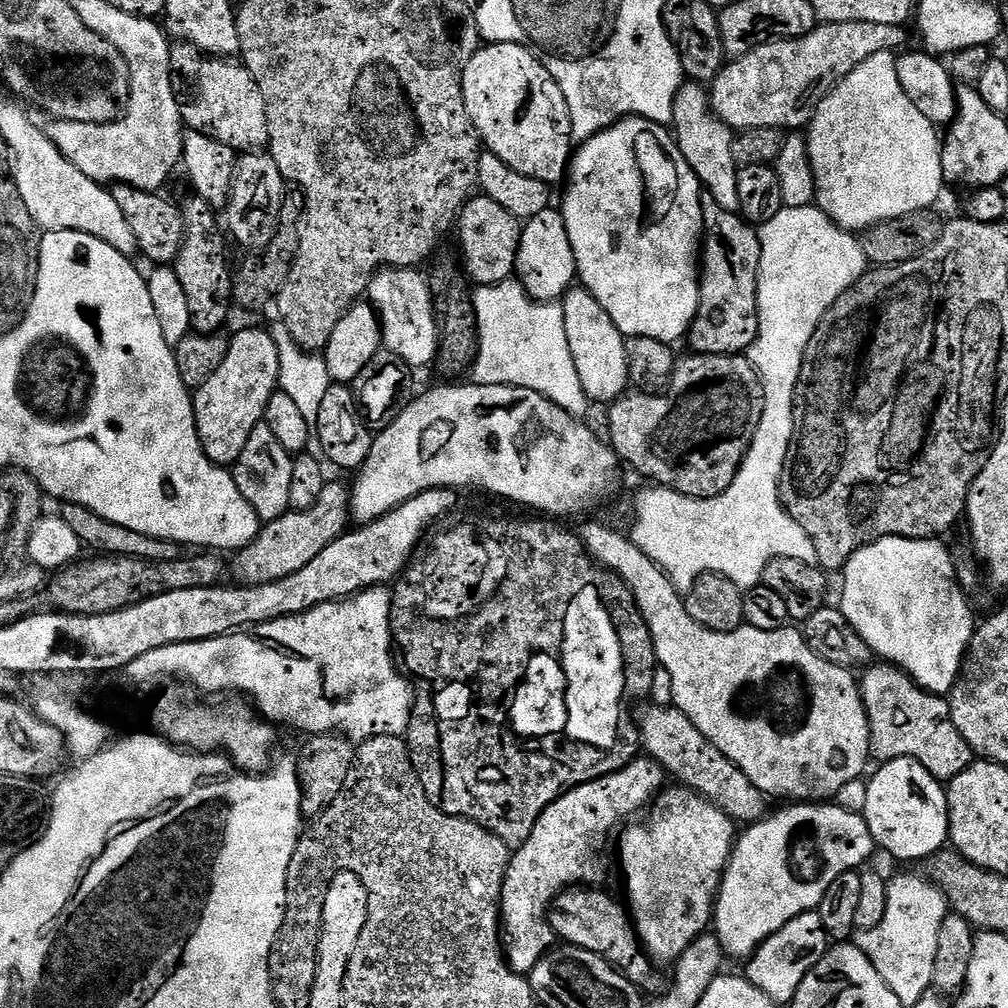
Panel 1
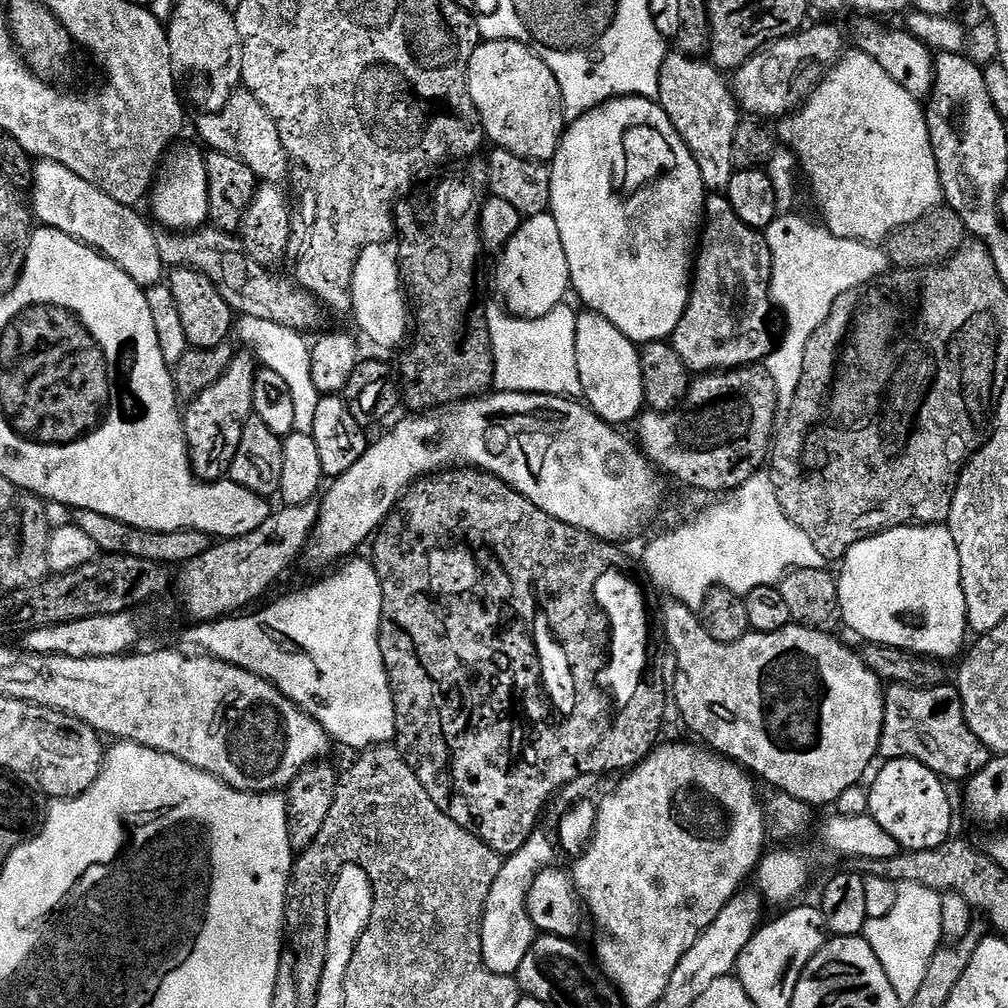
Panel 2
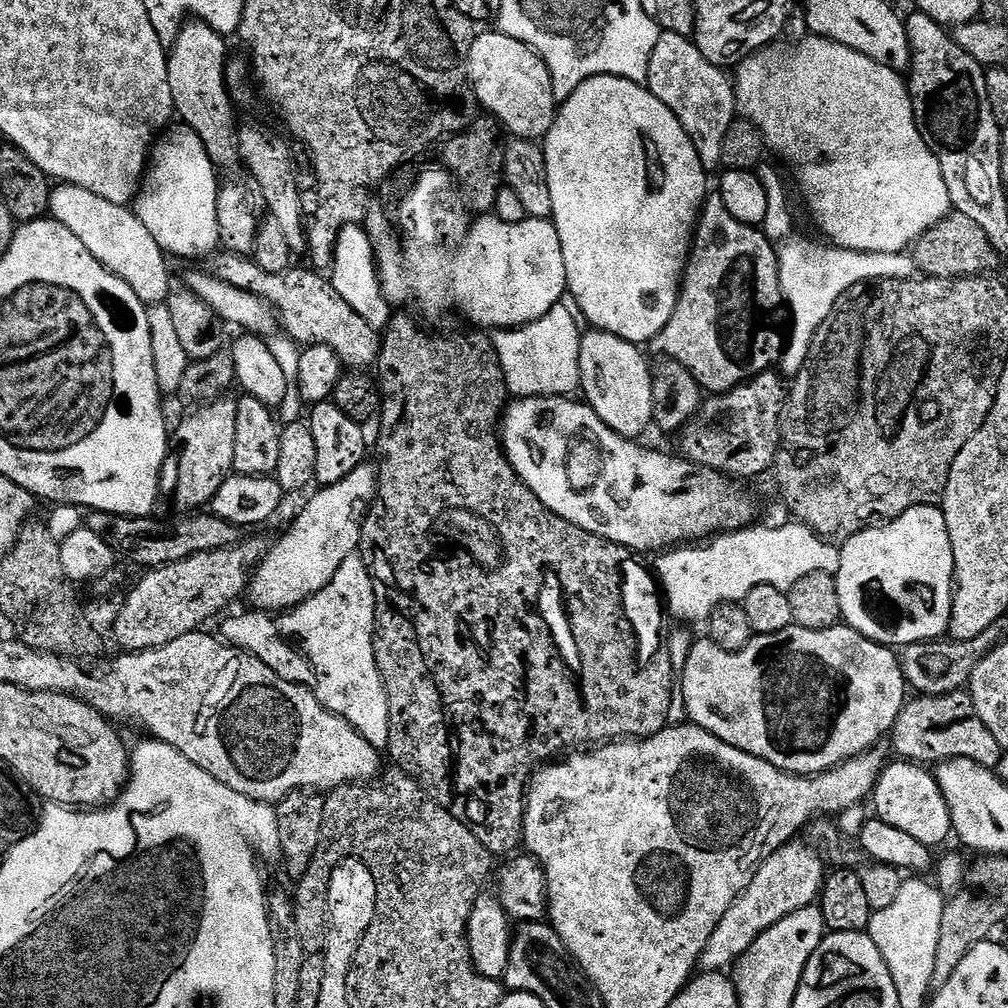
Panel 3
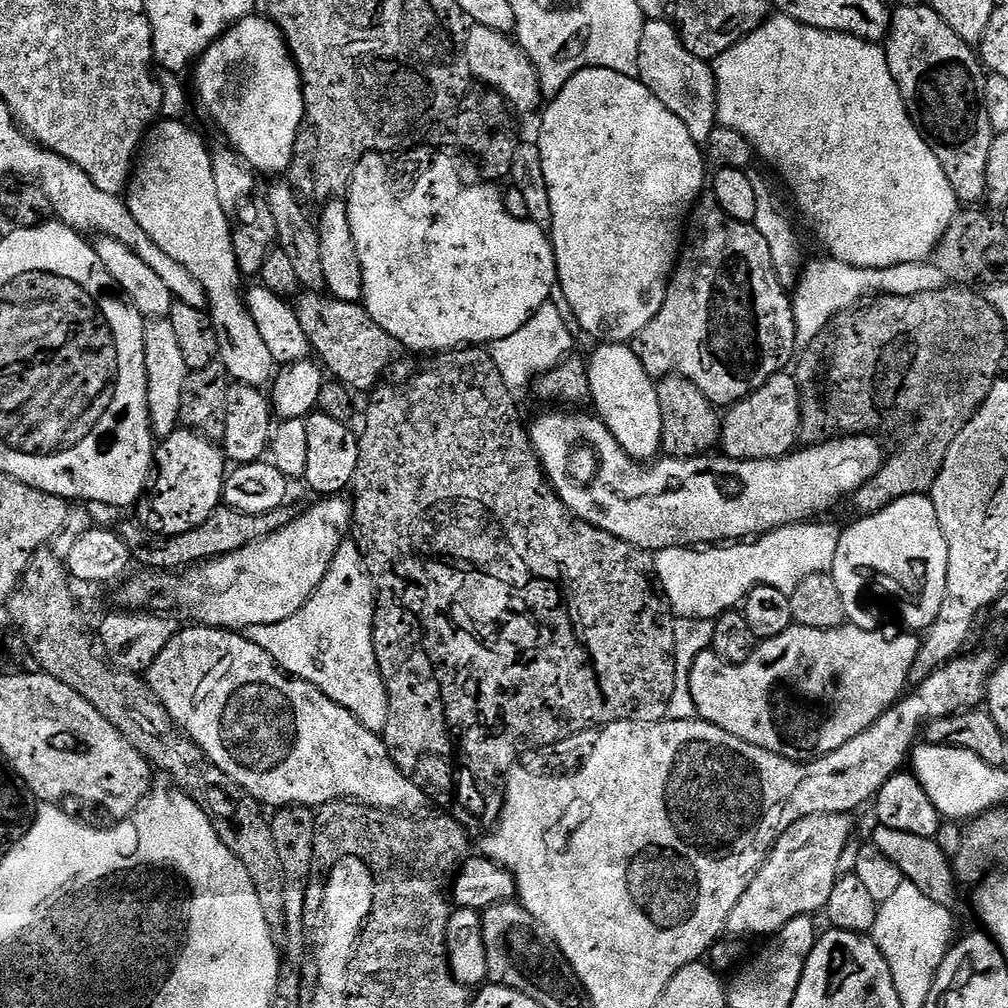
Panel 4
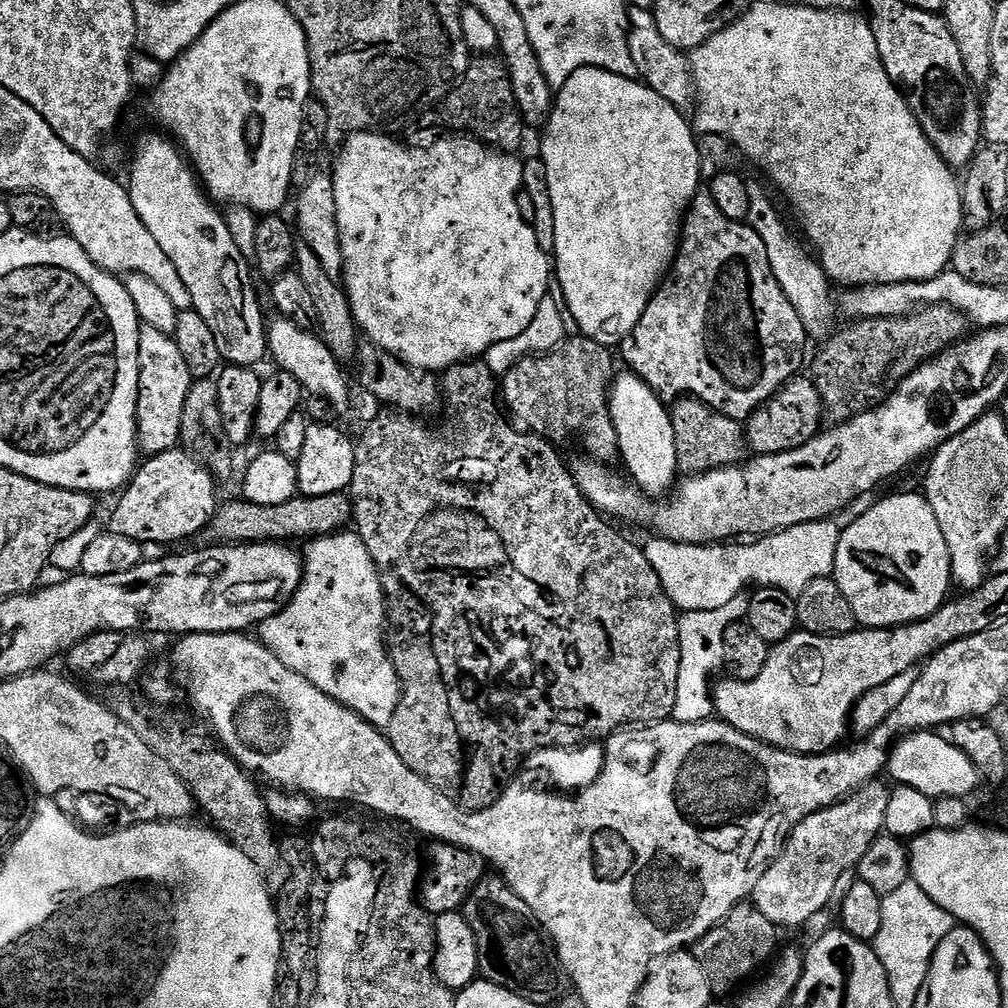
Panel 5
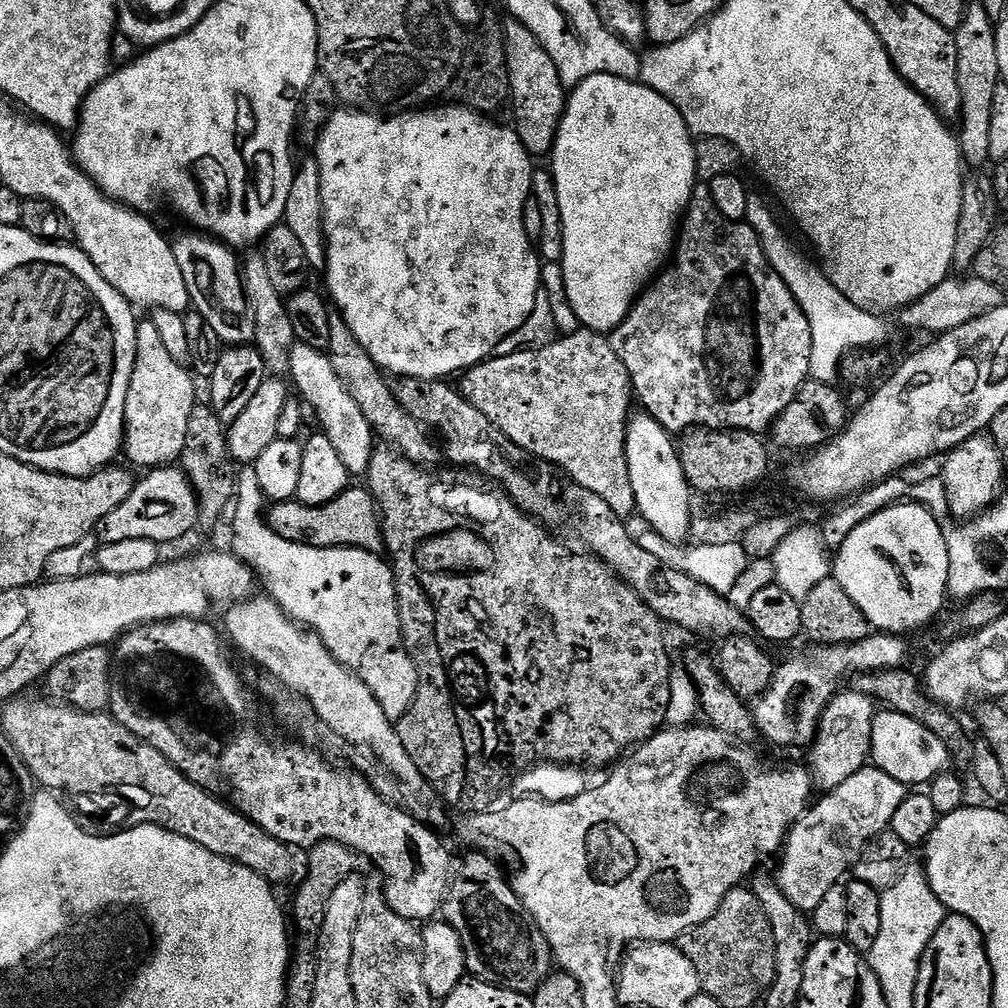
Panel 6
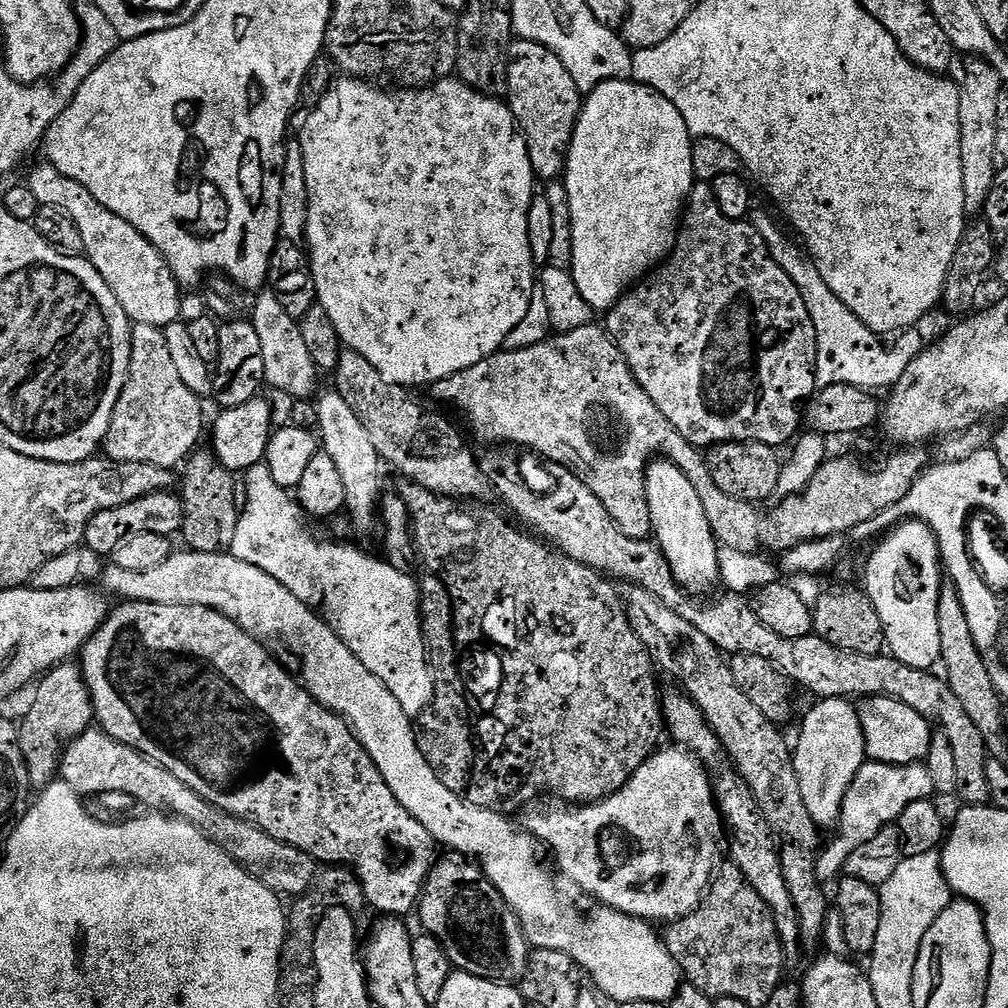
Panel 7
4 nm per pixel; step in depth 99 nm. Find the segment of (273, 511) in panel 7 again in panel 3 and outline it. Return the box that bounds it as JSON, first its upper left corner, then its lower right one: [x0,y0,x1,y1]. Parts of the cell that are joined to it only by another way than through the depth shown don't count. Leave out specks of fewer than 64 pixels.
[219,571,390,749]

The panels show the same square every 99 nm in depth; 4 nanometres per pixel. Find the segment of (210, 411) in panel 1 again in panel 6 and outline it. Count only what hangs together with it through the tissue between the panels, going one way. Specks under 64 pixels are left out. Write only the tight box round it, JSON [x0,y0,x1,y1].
[94,466,200,546]

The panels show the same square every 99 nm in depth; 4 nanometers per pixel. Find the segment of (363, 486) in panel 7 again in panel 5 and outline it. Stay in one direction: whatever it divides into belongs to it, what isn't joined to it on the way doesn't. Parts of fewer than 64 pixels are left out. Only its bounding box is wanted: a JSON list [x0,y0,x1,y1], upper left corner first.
[267,318,348,414]

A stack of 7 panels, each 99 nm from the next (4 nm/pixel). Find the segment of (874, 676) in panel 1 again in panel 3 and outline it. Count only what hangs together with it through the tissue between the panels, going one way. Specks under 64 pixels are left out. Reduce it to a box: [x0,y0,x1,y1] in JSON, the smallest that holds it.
[890,691,1005,769]

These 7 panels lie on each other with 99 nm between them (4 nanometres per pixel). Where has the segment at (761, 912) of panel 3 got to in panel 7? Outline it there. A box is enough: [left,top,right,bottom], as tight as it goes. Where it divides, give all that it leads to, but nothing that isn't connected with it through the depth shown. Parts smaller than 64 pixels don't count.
[816,762,933,882]

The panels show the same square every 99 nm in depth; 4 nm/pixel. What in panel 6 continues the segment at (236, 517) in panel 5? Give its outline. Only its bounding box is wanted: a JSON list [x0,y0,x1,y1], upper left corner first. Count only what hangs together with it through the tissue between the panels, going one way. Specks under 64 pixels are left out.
[267,486,385,554]

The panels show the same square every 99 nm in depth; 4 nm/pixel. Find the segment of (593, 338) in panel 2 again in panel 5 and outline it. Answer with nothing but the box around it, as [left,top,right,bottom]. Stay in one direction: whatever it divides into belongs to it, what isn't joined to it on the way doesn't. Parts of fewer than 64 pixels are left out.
[608,370,680,497]

